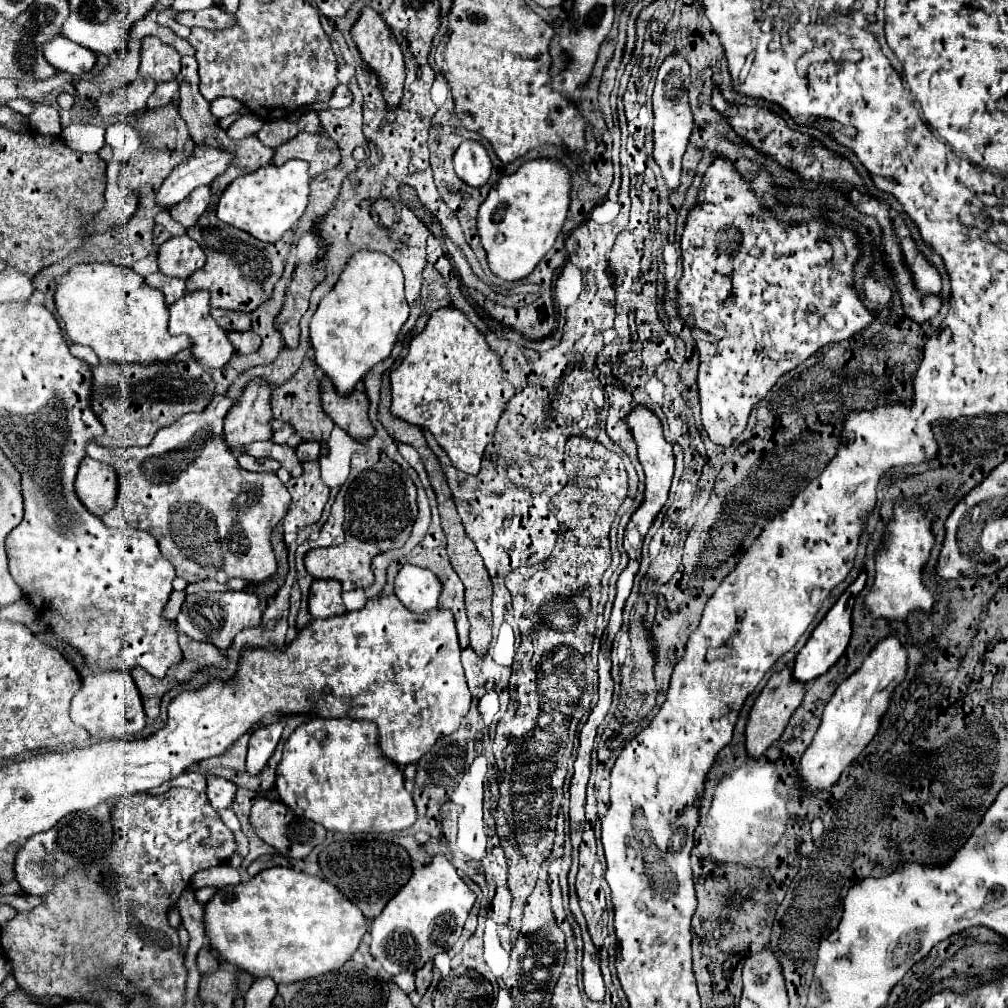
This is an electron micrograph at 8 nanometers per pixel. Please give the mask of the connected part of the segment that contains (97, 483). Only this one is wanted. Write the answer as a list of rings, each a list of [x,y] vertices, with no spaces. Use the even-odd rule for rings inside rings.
[[[85,457],[79,465],[75,491],[81,503],[93,513],[103,517],[113,505],[117,495],[117,473],[107,463]]]

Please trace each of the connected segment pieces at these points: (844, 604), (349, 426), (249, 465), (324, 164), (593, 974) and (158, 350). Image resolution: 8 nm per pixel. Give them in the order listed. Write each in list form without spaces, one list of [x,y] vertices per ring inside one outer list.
[[[845,591],[837,599],[837,603],[827,611],[823,621],[813,629],[805,647],[799,651],[795,667],[793,667],[793,677],[795,679],[811,681],[811,679],[823,675],[831,665],[835,665],[835,661],[843,655],[843,651],[847,649],[849,639],[851,639],[851,611],[853,611],[853,597],[851,597],[849,591]]]
[[[323,377],[321,379],[321,407],[323,411],[331,417],[335,425],[345,429],[351,437],[361,439],[361,437],[371,437],[373,435],[373,425],[367,417],[369,409],[369,399],[363,391],[353,391],[347,397],[339,395],[333,387],[333,383]]]
[[[241,455],[241,457],[237,457],[237,461],[245,471],[273,471],[275,473],[281,467],[273,459],[255,459],[251,455]]]
[[[301,131],[293,139],[285,141],[275,149],[275,155],[271,159],[273,165],[281,165],[289,159],[303,159],[309,163],[309,175],[321,175],[339,163],[339,151],[337,145],[331,143],[329,137]]]
[[[581,921],[581,931],[583,931],[583,941],[585,941],[585,953],[583,953],[583,985],[585,993],[591,1001],[603,1001],[605,999],[605,985],[603,977],[599,971],[599,953],[587,933],[585,921]]]
[[[115,263],[73,265],[65,275],[57,277],[55,305],[69,339],[79,345],[89,345],[99,361],[151,365],[167,361],[181,349],[191,347],[187,337],[169,335],[165,295],[149,287],[145,279],[129,267]]]

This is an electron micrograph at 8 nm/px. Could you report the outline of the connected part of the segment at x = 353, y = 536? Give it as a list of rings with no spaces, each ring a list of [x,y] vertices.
[[[381,453],[379,461],[371,461],[371,457],[369,457],[367,459],[367,469],[357,475],[357,483],[351,483],[349,489],[347,489],[347,495],[345,495],[345,527],[347,527],[345,543],[341,543],[337,547],[327,547],[327,549],[311,549],[303,559],[307,573],[313,575],[315,579],[337,579],[341,583],[343,591],[369,587],[373,583],[371,559],[377,553],[403,547],[403,543],[409,539],[413,521],[417,517],[415,497],[417,497],[417,489],[415,489],[413,481],[395,461],[387,459],[383,453]]]

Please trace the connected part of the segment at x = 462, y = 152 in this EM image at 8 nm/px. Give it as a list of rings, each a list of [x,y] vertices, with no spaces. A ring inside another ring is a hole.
[[[463,141],[453,155],[455,173],[471,187],[483,187],[491,177],[491,159],[485,147],[477,141]]]

